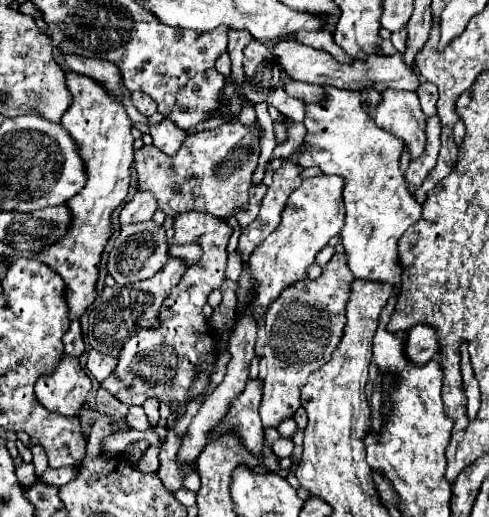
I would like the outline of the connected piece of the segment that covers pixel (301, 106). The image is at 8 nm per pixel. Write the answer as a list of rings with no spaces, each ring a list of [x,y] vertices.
[[[275,89],[269,97],[269,103],[281,111],[283,115],[287,115],[291,121],[303,121],[305,117],[305,103],[299,101],[299,99],[293,99],[289,97],[283,89]]]

